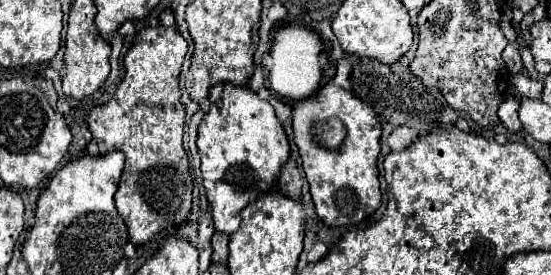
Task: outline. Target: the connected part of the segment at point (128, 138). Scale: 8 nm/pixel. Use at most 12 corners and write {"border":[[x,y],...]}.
{"border":[[142,29],[100,153],[126,155],[114,201],[134,245],[192,207],[178,85],[188,43]]}

